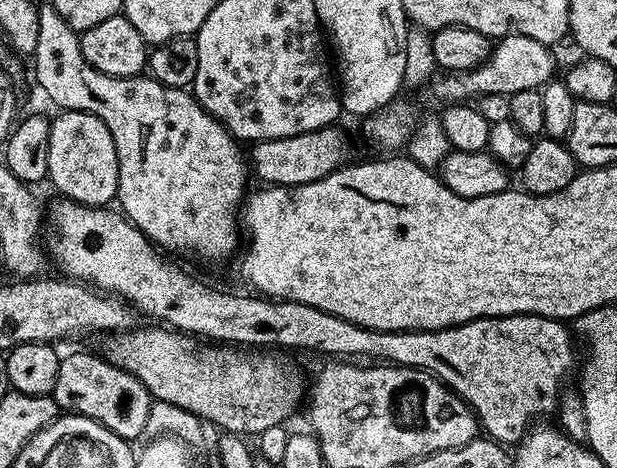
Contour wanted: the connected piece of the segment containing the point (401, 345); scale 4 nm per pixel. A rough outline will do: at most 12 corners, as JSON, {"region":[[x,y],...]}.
{"region":[[57,199],[58,274],[213,343],[424,369],[506,446],[579,365],[564,321],[400,333],[224,293],[120,212]]}

